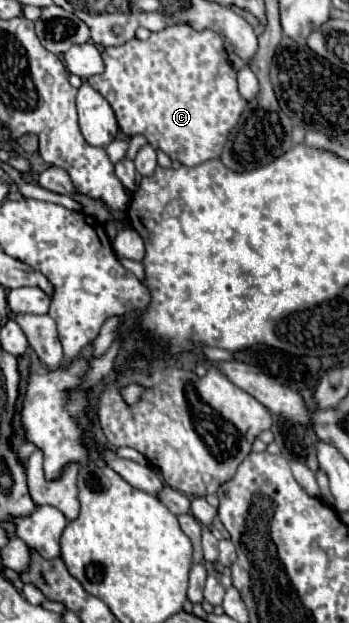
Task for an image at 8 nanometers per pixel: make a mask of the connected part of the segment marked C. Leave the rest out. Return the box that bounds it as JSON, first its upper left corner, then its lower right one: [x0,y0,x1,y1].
[87,25,247,167]

